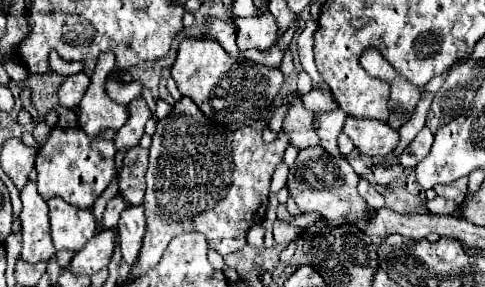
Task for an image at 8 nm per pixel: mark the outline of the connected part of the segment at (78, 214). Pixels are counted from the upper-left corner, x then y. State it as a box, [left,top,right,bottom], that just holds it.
[48,197,96,251]

